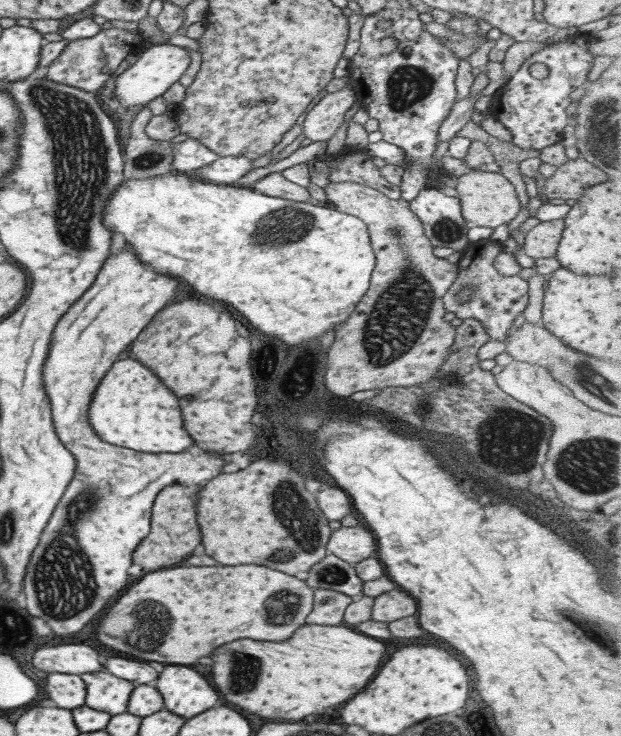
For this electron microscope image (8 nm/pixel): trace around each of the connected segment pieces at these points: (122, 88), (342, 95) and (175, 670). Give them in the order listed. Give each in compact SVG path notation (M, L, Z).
M168 43L153 45L146 49L139 59L131 64L121 75L115 77L115 100L121 106L130 108L130 106L145 106L152 102L154 98L162 96L174 82L186 72L190 66L190 55L184 47L170 45Z
M351 85L338 92L323 93L311 106L302 124L306 138L312 143L330 141L355 100L357 96Z
M164 665L164 671L154 681L162 695L166 710L188 719L214 707L218 702L216 690L188 666Z

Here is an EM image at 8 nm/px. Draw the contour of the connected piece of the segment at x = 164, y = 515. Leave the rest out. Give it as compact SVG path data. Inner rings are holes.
M166 486L154 502L152 508L152 530L146 540L134 552L134 564L142 566L142 570L158 570L170 564L178 564L188 558L194 548L200 544L200 526L196 522L196 494L202 486Z

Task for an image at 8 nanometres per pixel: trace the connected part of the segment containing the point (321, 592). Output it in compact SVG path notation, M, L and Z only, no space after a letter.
M316 588L313 596L313 609L310 616L306 618L306 624L322 624L322 626L342 624L346 607L354 599L337 590Z

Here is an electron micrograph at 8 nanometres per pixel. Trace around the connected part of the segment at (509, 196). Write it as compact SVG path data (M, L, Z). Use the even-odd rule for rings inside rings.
M476 169L463 175L459 174L452 194L460 199L461 215L469 225L473 226L495 229L497 226L514 220L521 209L520 199L516 197L515 186L501 172Z

